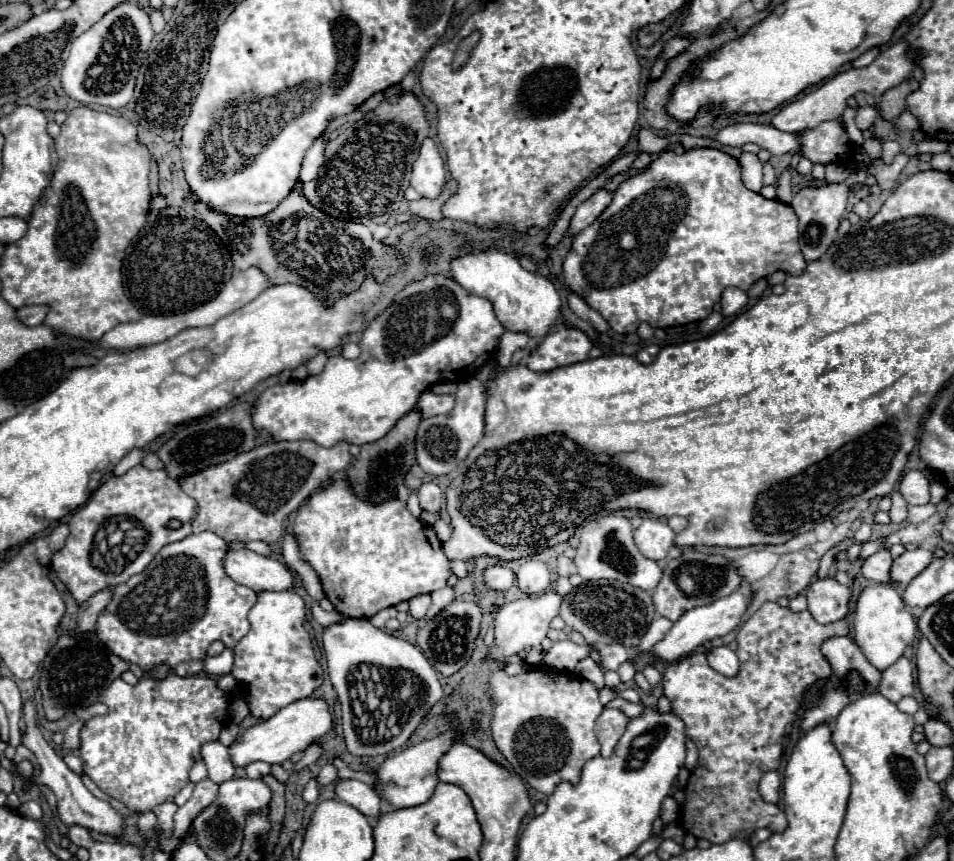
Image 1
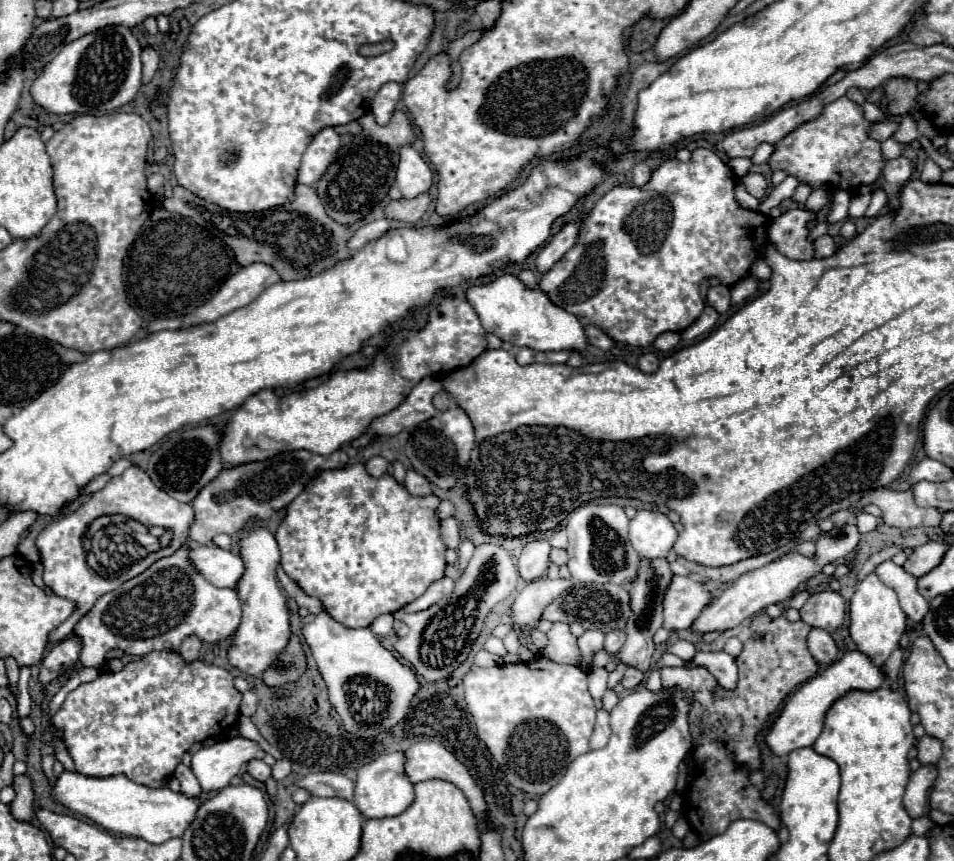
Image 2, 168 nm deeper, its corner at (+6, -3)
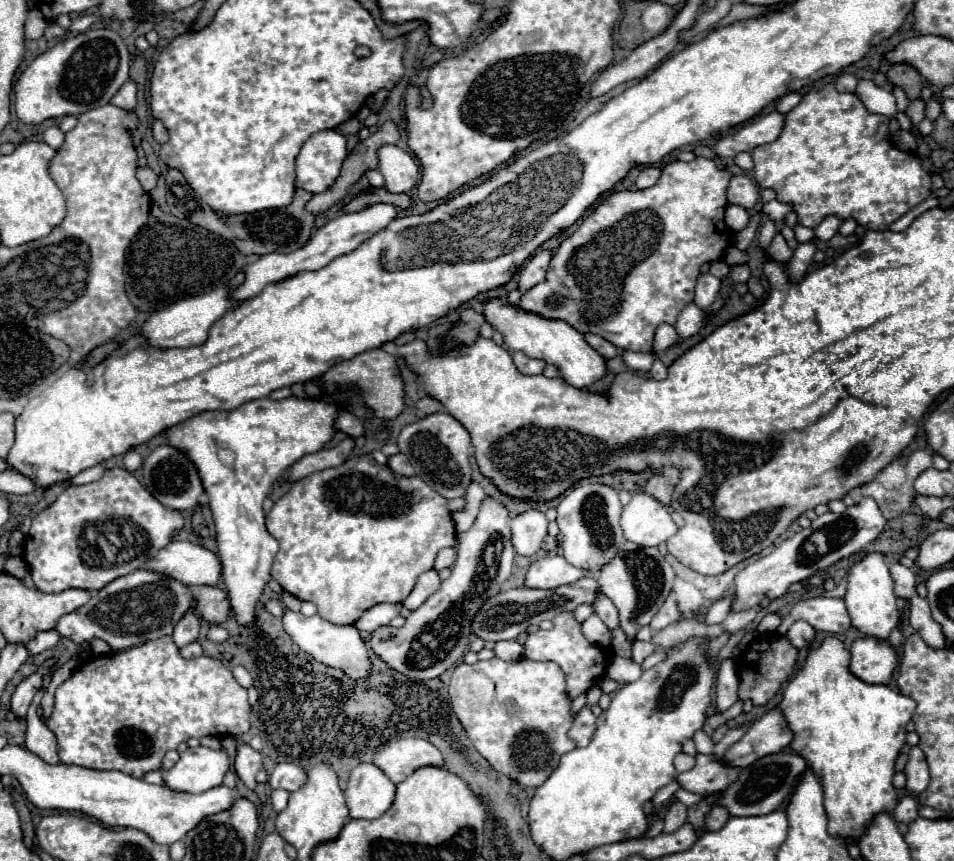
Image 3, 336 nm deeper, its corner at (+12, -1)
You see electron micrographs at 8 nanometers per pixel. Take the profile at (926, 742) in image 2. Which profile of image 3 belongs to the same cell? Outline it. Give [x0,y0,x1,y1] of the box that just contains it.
[904,747,930,795]

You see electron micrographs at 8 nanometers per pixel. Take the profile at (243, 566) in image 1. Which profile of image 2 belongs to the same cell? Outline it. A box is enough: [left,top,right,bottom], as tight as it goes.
[188,545,244,587]

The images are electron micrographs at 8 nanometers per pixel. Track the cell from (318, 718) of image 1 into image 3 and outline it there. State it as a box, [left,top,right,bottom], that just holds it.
[162,745,230,793]

